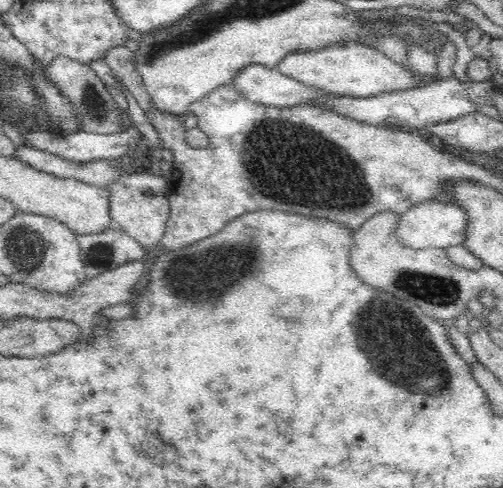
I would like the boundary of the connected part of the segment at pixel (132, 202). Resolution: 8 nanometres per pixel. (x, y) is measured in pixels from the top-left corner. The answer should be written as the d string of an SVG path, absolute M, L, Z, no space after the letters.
M132 173L120 176L116 182L105 187L110 193L108 198L108 213L115 227L120 227L145 250L160 248L160 240L166 234L166 222L170 214L170 199L172 193L170 180L163 175L157 176L150 173Z

